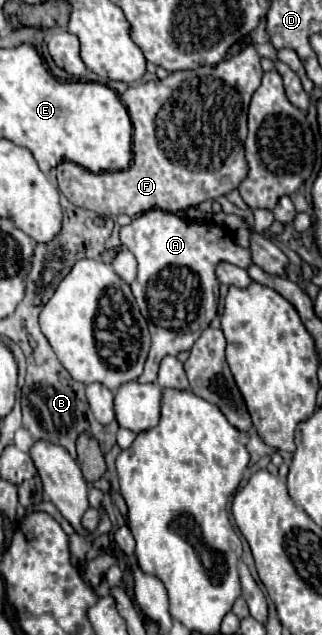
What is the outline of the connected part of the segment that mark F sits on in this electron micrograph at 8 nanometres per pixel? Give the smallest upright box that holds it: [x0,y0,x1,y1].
[58,46,264,216]

